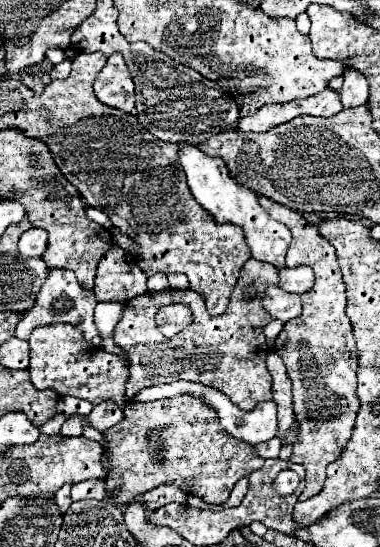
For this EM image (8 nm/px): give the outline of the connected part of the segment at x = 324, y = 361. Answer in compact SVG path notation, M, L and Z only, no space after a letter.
M259 197L263 209L287 225L293 241L287 251L287 263L305 263L315 271L315 285L311 291L301 295L303 313L287 321L275 339L275 351L287 367L287 375L293 383L293 411L299 423L299 435L293 443L291 463L301 463L307 471L307 483L299 501L317 495L325 481L327 463L335 461L345 443L351 439L355 425L355 413L359 411L357 399L357 349L353 327L345 313L345 283L337 265L333 245L323 239L313 223L309 223L301 213L287 209L267 197Z

